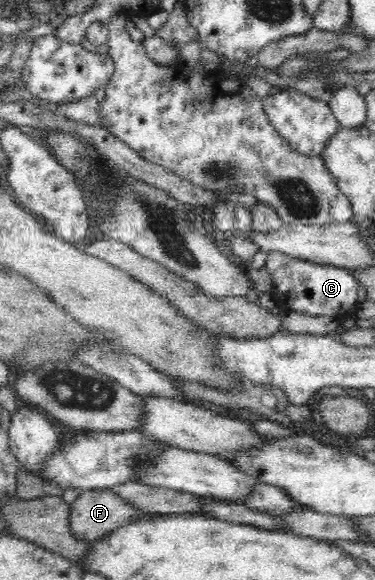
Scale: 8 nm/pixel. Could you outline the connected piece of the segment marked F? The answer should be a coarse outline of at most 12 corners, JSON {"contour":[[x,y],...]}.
{"contour":[[115,491],[83,492],[70,504],[77,537],[93,542],[144,512]]}

